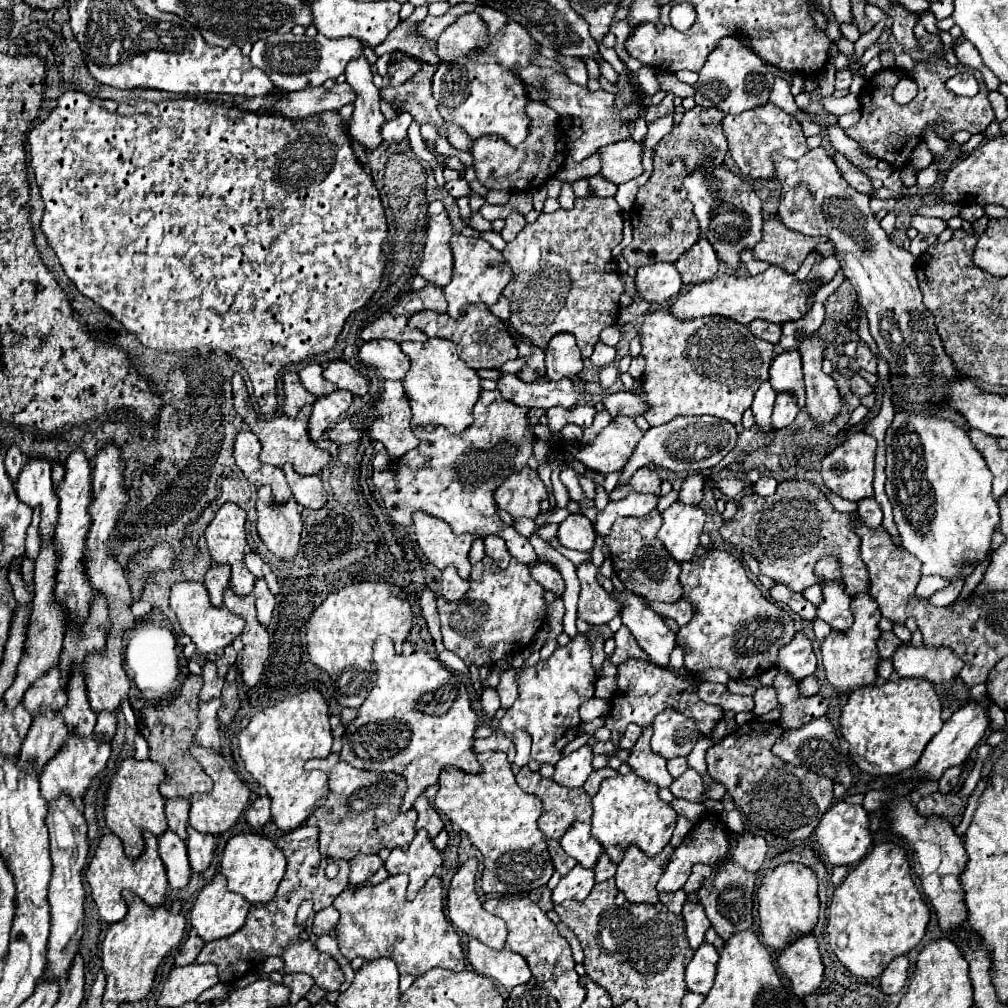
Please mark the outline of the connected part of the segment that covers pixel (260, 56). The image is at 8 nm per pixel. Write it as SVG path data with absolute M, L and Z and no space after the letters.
M271 35L269 39L261 39L253 43L251 49L251 63L253 67L263 69L271 81L285 91L303 91L305 87L319 87L327 79L337 79L345 73L345 67L349 61L357 59L357 55L363 53L363 43L357 37L341 37L341 39L329 39L325 35Z

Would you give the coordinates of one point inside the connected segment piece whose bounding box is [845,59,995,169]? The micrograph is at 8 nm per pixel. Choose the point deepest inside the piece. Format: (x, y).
(885, 131)

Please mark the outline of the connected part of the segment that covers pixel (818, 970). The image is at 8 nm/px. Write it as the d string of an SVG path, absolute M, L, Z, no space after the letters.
M811 933L791 941L779 953L777 963L785 977L791 981L791 989L799 997L813 993L823 981L823 963L817 941Z

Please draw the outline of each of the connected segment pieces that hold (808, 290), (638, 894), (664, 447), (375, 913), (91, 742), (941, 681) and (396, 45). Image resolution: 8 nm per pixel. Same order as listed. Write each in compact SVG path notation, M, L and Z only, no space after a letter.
M769 265L767 271L759 275L717 275L711 281L695 285L689 293L679 295L675 303L671 305L671 313L679 319L697 319L697 317L709 317L709 315L723 315L739 323L751 323L753 319L765 319L773 323L785 323L795 321L807 315L809 311L809 299L813 297L815 289L823 285L821 279L809 281L805 279L803 285L797 279L795 273L785 271L783 267Z
M671 845L655 857L647 857L639 847L629 847L617 867L617 889L623 891L631 903L659 903L657 881L661 879L671 855Z
M691 415L677 417L659 427L649 427L645 437L639 441L635 453L623 467L619 483L625 483L637 469L653 463L653 465L673 465L675 473L697 473L717 465L737 443L739 433L729 421L711 417L711 415Z
M393 875L379 885L367 885L355 893L343 891L339 894L333 901L333 907L341 913L335 927L341 955L347 961L355 957L365 961L389 957L397 963L399 973L413 977L421 977L433 967L463 971L465 955L461 939L443 913L441 879L433 875L413 901L407 899L407 883L407 875Z
M69 735L65 741L65 747L45 765L45 769L39 775L41 783L41 795L45 797L47 803L53 803L57 795L69 795L77 805L83 803L91 783L97 779L97 775L105 769L105 763L109 759L111 745L103 743L97 735L91 735L87 739L81 739L77 735Z
M903 643L893 657L893 665L899 677L925 677L927 681L935 683L945 695L949 695L957 681L957 673L963 667L963 661L947 647L935 649Z
M417 7L409 19L403 19L399 23L399 27L393 33L389 33L387 39L379 47L375 47L375 53L383 55L383 53L399 49L403 53L409 53L409 55L415 55L419 59L425 59L425 63L439 65L441 59L437 59L437 43L429 41L427 37L423 37L417 31L419 23L425 17L427 17L427 7Z

